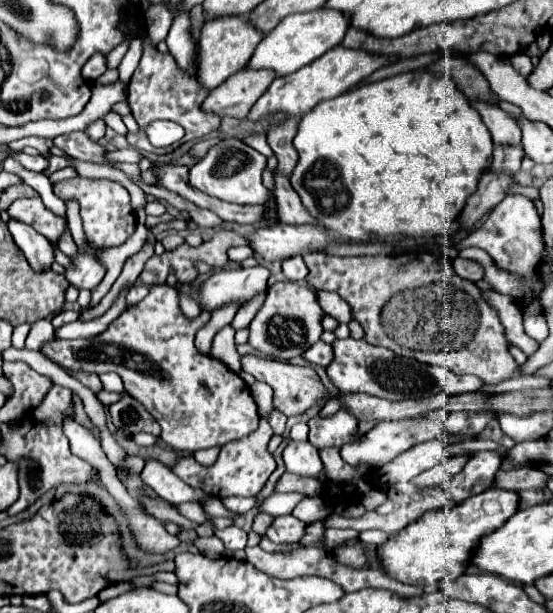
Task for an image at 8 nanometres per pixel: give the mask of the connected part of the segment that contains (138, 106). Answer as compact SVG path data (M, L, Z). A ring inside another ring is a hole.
M144 39L144 53L139 61L139 67L134 71L134 75L128 83L128 103L136 123L140 125L140 131L128 133L126 135L128 143L134 145L136 149L148 151L148 153L172 153L182 143L194 141L194 139L200 139L200 137L212 133L214 129L220 127L220 117L216 117L212 113L202 113L200 105L206 95L208 95L208 91L202 89L196 83L196 79L184 77L184 73L180 73L180 69L176 69L176 63L172 61L170 55L162 55L158 49L150 47L148 39ZM156 119L166 119L166 121L174 121L174 123L182 125L186 135L172 147L164 147L164 149L152 147L144 129L148 127L150 121L156 121Z

